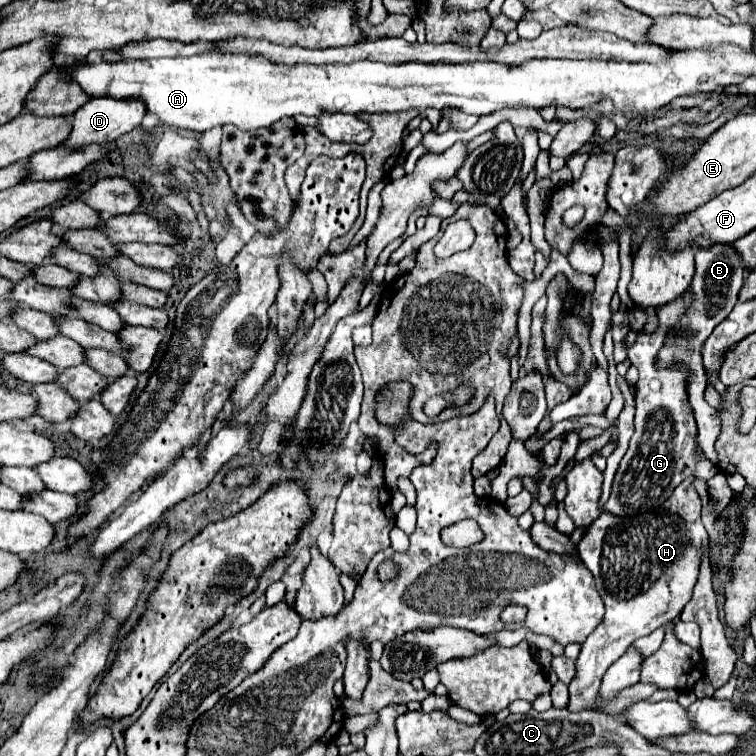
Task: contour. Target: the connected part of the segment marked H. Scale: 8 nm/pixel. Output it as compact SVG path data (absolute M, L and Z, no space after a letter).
M690 475L682 481L672 497L656 511L638 517L614 517L612 513L602 513L586 527L578 541L582 563L596 579L596 589L606 605L606 615L596 631L582 643L576 661L578 675L570 683L570 711L592 709L606 669L622 657L634 639L674 621L690 601L698 579L702 549L708 545L708 533L700 519L702 501L692 487L694 479L696 477Z

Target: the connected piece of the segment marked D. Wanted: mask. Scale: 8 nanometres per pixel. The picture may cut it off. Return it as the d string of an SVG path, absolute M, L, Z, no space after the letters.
M98 97L98 101L90 99L82 109L78 109L74 113L74 129L64 145L68 145L68 147L70 145L84 147L90 143L106 145L106 143L118 139L120 135L136 129L142 123L144 113L146 113L146 105L142 105L142 101L110 101L110 97Z

